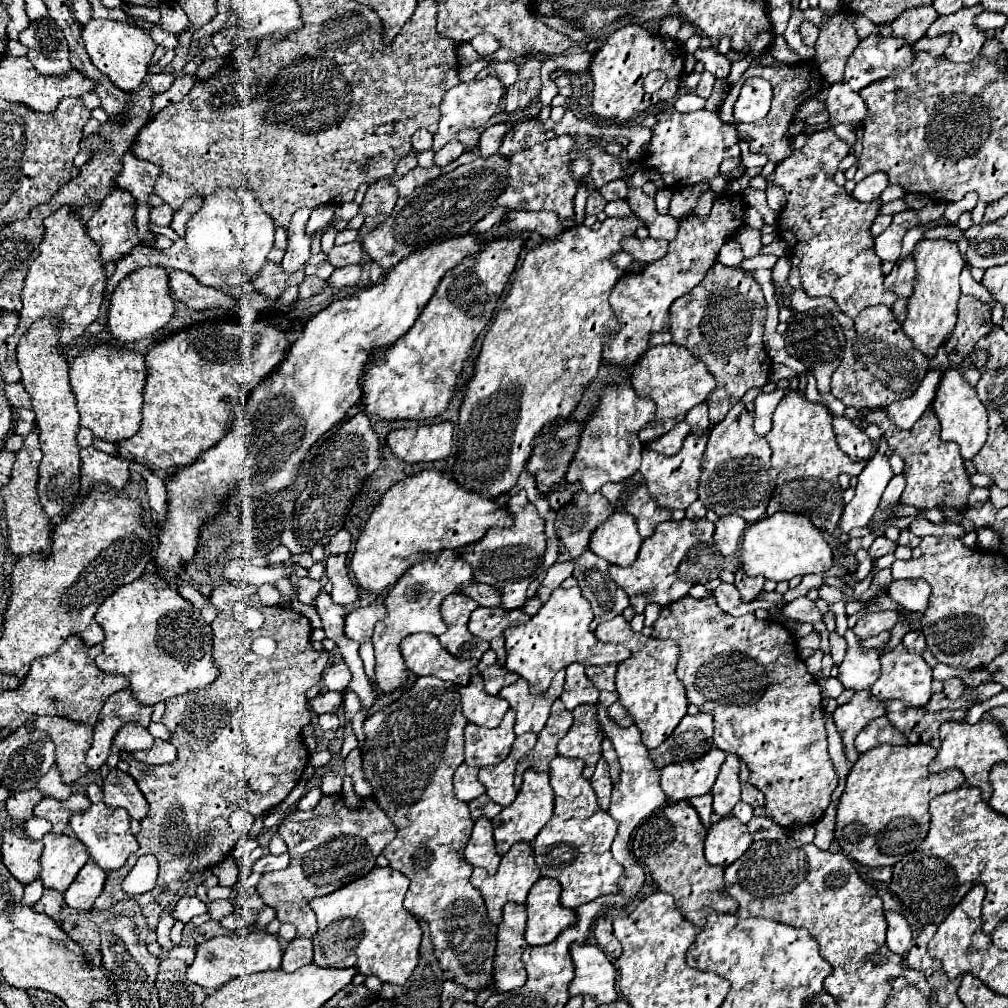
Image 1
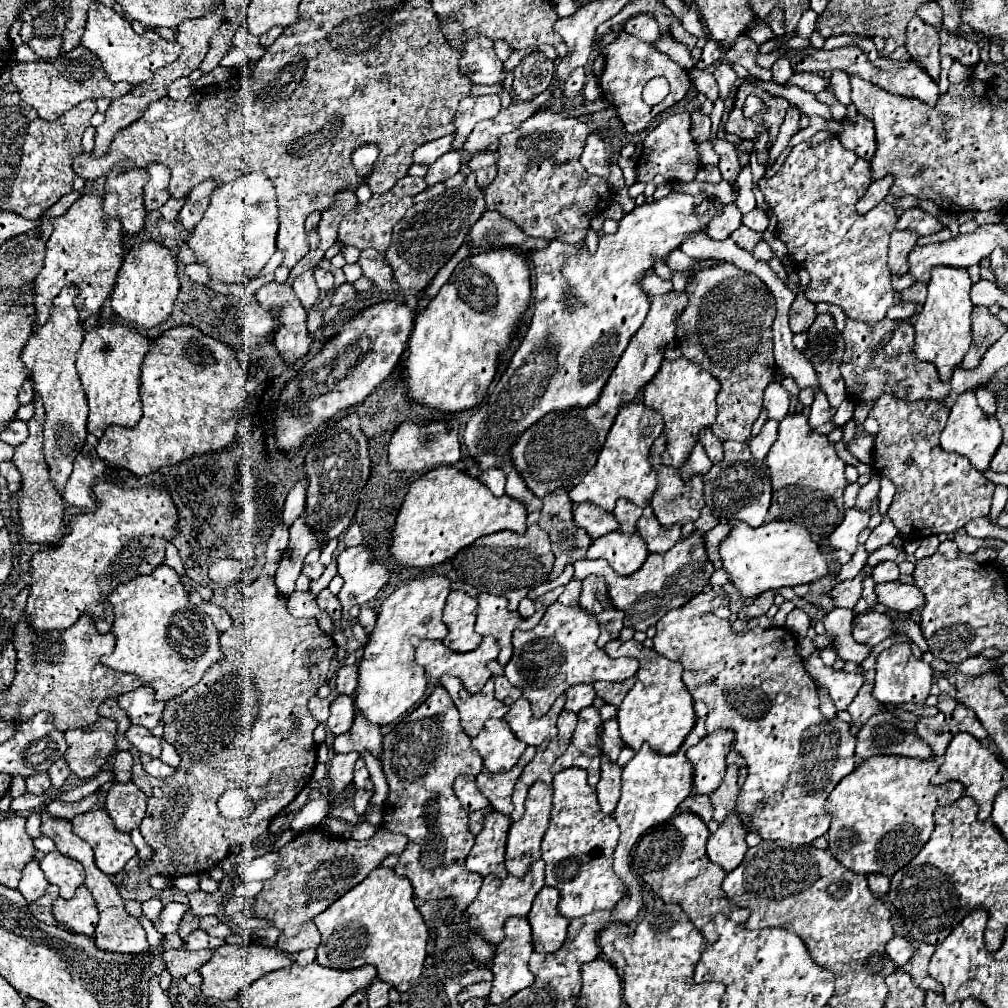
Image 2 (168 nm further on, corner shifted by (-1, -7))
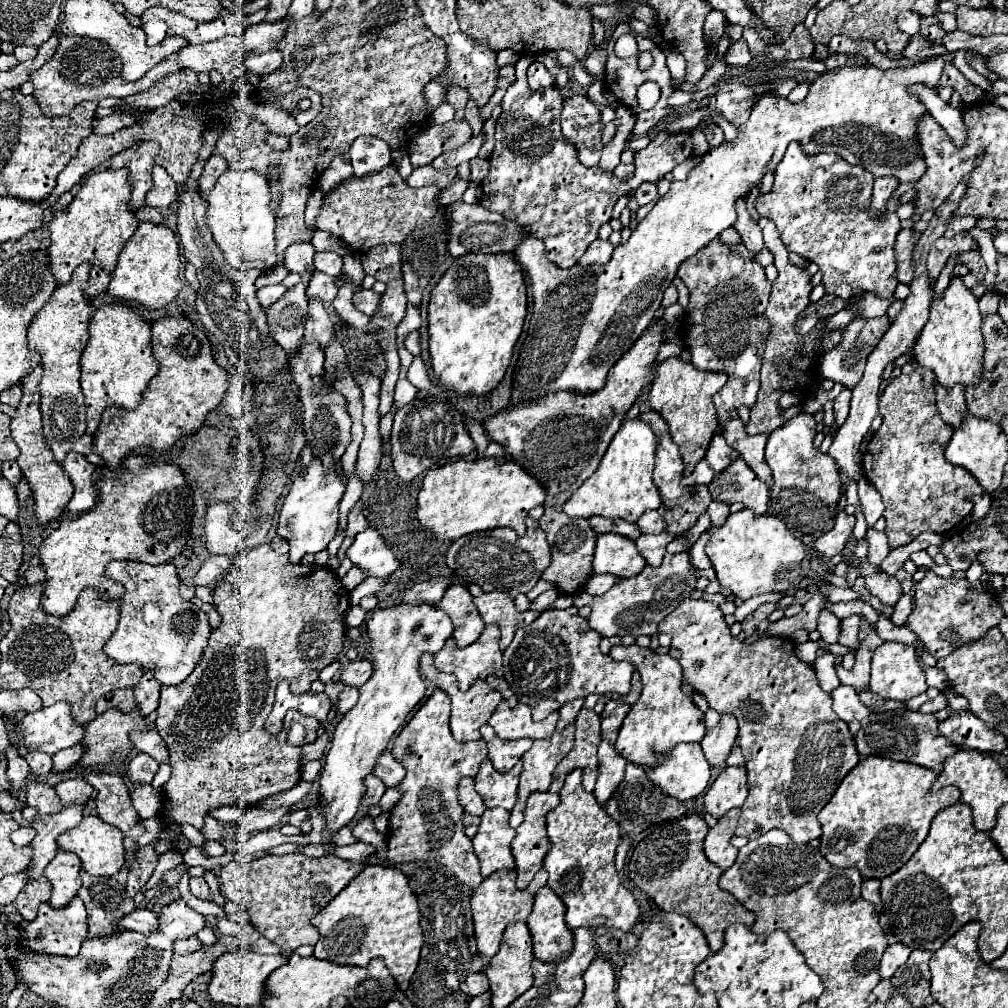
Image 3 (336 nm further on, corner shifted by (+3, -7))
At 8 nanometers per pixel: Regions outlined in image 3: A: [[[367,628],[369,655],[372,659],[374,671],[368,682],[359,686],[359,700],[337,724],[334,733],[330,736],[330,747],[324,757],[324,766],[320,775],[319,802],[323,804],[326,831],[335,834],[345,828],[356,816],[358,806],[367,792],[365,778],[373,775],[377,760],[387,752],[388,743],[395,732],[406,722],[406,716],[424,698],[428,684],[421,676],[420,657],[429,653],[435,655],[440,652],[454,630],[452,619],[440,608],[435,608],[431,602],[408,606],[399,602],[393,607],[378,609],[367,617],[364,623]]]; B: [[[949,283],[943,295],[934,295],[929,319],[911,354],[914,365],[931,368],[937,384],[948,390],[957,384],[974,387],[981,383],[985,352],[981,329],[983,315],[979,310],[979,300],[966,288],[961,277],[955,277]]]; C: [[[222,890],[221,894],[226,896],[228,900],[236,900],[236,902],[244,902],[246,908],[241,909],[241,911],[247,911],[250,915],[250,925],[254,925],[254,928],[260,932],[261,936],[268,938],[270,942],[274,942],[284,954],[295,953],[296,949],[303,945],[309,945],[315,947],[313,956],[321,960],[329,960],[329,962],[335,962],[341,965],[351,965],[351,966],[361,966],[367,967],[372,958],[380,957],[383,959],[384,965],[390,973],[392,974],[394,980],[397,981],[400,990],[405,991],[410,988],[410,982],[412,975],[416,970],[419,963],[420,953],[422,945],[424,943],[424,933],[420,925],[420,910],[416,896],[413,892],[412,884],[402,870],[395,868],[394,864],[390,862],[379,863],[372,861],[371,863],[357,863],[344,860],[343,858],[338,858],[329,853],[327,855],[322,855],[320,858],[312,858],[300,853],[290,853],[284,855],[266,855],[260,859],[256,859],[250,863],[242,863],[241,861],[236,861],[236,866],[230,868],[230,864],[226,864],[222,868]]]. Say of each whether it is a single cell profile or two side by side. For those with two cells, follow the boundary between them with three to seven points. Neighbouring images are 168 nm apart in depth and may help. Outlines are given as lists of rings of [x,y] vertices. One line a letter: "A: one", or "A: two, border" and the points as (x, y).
A: one
B: one
C: two, border (367, 863), (311, 920), (318, 933), (315, 946)

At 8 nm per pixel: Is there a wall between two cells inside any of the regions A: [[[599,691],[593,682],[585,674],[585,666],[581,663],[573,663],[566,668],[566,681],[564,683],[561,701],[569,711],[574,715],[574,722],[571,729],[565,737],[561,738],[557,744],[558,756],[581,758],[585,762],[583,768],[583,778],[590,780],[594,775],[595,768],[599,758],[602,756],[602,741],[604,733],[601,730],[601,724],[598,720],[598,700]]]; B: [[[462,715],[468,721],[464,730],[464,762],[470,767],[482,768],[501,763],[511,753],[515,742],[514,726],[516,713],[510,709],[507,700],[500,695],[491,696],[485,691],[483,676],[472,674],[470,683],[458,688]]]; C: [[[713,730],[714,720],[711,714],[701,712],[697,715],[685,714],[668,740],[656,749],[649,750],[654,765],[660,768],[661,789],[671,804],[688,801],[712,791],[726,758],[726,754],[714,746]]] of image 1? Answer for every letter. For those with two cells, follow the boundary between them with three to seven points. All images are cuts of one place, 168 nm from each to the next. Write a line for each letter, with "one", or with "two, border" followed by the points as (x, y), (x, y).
A: two, border (596, 704), (581, 703), (572, 712)
B: two, border (509, 709), (502, 715), (500, 723), (494, 727), (480, 726), (473, 722), (468, 723)
C: two, border (713, 745), (703, 756), (699, 756), (696, 759), (672, 760), (660, 768)

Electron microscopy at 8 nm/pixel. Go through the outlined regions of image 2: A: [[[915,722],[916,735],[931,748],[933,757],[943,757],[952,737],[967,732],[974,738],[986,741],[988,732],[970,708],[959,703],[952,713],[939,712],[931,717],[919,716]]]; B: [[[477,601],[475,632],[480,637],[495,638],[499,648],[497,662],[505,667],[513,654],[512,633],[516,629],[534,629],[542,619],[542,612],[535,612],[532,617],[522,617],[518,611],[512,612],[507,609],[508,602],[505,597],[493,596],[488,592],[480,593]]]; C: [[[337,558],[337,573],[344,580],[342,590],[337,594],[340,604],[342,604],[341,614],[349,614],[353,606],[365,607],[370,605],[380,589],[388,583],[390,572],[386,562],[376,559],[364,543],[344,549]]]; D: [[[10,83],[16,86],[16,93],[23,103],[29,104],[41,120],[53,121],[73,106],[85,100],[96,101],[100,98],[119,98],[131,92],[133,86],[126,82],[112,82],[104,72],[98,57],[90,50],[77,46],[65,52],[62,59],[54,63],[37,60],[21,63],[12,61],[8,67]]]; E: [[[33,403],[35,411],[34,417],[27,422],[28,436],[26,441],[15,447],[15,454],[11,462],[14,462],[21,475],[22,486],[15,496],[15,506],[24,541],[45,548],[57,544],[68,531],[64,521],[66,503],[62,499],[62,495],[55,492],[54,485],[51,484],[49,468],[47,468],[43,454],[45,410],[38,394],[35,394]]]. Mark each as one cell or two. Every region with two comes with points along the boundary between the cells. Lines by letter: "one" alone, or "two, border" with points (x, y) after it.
A: one
B: one
C: one
D: one
E: one

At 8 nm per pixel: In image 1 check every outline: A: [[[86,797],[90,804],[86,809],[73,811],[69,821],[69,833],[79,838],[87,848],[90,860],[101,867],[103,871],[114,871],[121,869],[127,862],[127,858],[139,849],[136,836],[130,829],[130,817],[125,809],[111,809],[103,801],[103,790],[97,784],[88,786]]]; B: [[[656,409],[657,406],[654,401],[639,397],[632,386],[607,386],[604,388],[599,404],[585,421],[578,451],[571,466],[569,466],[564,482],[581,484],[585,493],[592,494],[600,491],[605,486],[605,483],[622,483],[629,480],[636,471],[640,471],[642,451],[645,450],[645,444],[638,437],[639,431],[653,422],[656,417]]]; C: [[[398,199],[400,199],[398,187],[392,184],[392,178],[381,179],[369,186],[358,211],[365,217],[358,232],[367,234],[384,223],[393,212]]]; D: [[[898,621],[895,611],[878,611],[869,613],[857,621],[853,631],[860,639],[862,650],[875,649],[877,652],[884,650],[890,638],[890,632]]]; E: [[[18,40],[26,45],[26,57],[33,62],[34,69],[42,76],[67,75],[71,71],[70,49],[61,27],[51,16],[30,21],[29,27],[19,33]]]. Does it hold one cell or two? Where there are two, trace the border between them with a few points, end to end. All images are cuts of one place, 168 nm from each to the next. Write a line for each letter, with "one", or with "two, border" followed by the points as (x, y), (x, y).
A: one
B: one
C: one
D: two, border (889, 632), (885, 630), (875, 636), (860, 640)
E: one

